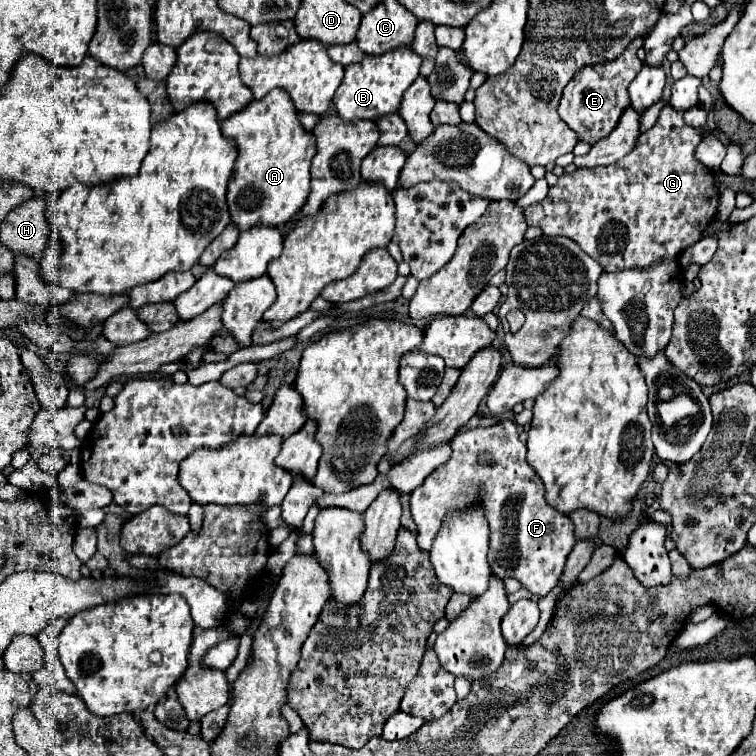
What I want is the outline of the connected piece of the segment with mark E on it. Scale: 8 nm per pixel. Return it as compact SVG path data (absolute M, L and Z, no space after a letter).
M643 36L633 40L619 58L615 58L607 64L595 64L595 66L581 68L571 78L571 82L565 86L561 104L559 104L559 116L563 118L563 122L567 126L571 126L577 132L579 140L583 140L587 144L595 144L597 140L607 136L617 126L617 120L619 120L623 108L629 106L627 86L639 74L639 70L643 66L643 62L637 58L637 50L641 46L643 46Z

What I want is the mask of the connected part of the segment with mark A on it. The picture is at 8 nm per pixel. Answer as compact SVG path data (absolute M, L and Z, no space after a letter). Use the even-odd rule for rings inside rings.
M275 88L263 100L253 100L241 112L225 118L221 130L235 140L239 150L227 188L231 220L239 230L249 230L257 224L283 226L309 196L309 168L315 156L315 134L301 126L291 96Z

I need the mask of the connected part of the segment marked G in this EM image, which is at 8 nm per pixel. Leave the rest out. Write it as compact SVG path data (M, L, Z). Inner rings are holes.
M665 104L665 106L661 108L661 114L659 114L655 126L653 126L651 130L643 132L643 136L639 138L639 142L637 142L639 150L633 150L633 152L627 154L621 162L611 164L611 166L599 166L599 168L577 168L577 170L571 172L571 174L563 174L563 176L559 178L559 182L557 182L555 186L549 188L549 194L547 194L547 198L545 198L543 202L525 208L527 224L529 224L529 226L537 226L537 228L541 228L545 236L567 236L567 238L575 240L575 242L581 246L581 250L587 252L593 260L597 260L597 262L603 266L603 270L607 270L607 272L625 270L625 268L649 268L649 266L655 264L655 262L671 260L671 258L679 256L687 246L695 244L695 242L703 236L703 232L705 232L705 224L717 214L719 192L717 192L717 188L715 188L715 176L713 176L713 172L711 172L707 166L699 164L699 162L695 160L695 148L699 146L701 140L703 140L703 128L693 128L693 126L685 124L685 122L683 122L683 114L681 114L681 112L675 112L675 108L671 108L669 104Z

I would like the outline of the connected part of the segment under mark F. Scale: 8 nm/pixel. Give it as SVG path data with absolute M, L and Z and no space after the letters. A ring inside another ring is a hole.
M499 420L489 428L473 428L465 434L453 438L451 444L463 444L463 454L453 454L451 460L437 468L427 480L411 492L411 514L417 524L417 544L421 550L431 550L431 544L443 522L443 514L449 506L465 506L471 500L481 500L485 504L487 522L491 528L491 550L489 550L489 566L499 578L517 578L523 588L531 590L535 596L545 596L557 584L563 574L565 560L575 546L575 526L569 516L563 512L555 512L545 500L545 488L533 468L527 464L527 448L519 440L519 432L513 420Z

